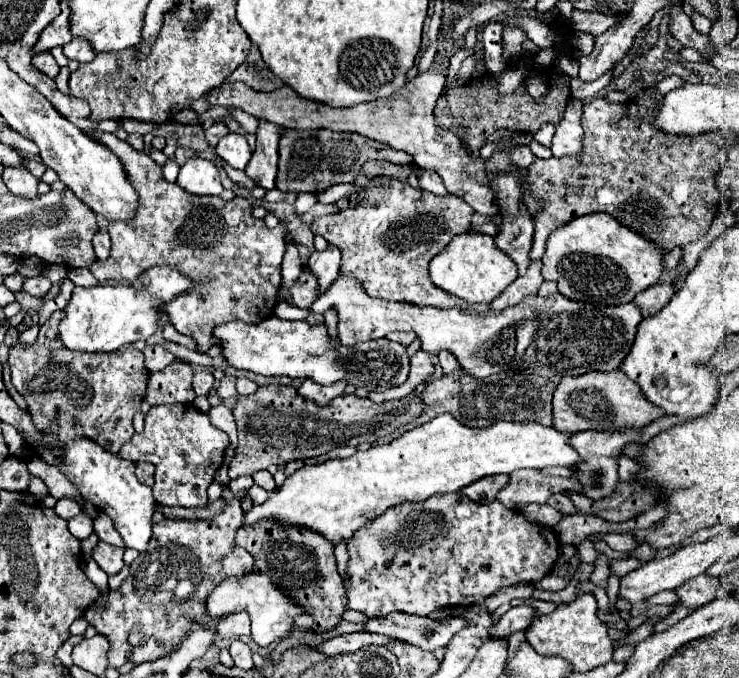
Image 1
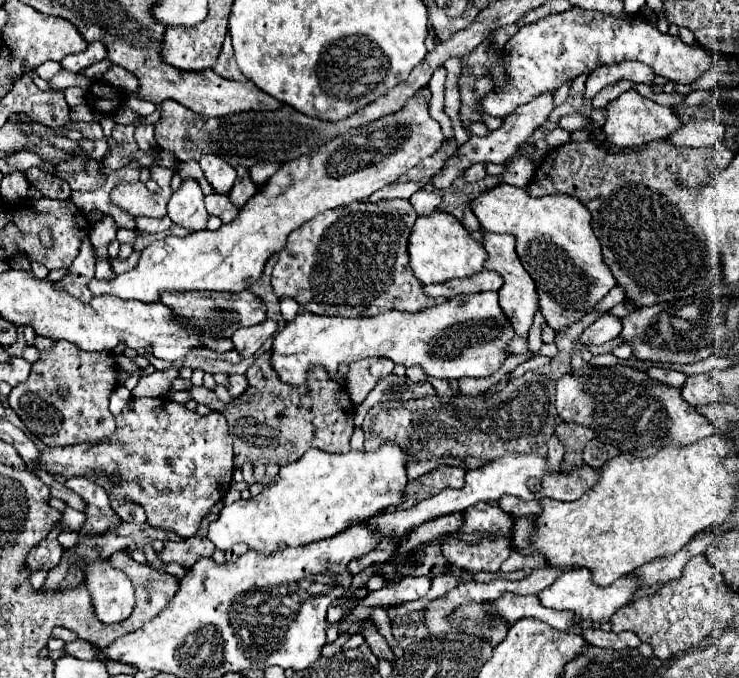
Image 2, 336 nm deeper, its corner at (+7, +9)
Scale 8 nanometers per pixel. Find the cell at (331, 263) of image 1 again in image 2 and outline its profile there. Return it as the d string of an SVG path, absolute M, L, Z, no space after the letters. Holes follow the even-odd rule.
M267 319L259 325L253 325L253 327L241 327L233 333L233 345L235 349L243 355L243 357L251 357L255 355L261 345L273 337L277 333L277 321L275 319Z

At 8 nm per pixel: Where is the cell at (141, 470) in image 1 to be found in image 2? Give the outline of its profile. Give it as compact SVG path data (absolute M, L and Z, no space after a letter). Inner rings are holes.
M111 499L111 507L121 517L121 521L145 521L145 509L141 509L137 503L121 503L119 499Z

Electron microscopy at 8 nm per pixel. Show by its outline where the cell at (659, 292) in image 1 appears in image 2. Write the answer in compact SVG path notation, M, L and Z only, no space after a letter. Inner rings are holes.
M601 313L579 337L583 345L603 345L611 339L615 339L621 333L621 317L615 317L613 313Z

